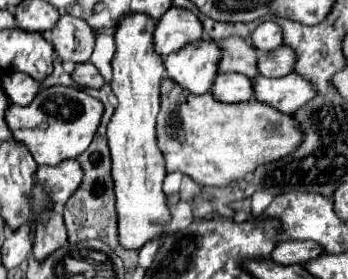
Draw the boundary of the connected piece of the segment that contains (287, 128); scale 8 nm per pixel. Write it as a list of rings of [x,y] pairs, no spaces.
[[[171,79],[161,81],[161,111],[157,115],[157,145],[165,157],[167,171],[179,171],[183,175],[189,175],[199,185],[215,185],[225,187],[239,179],[245,179],[255,171],[255,167],[273,163],[281,159],[283,155],[289,155],[291,151],[299,149],[299,143],[303,143],[303,131],[299,131],[299,125],[295,123],[293,115],[275,111],[275,107],[267,103],[259,103],[257,99],[251,99],[247,103],[219,103],[215,95],[191,95],[189,91],[183,91],[179,83],[171,83]]]

